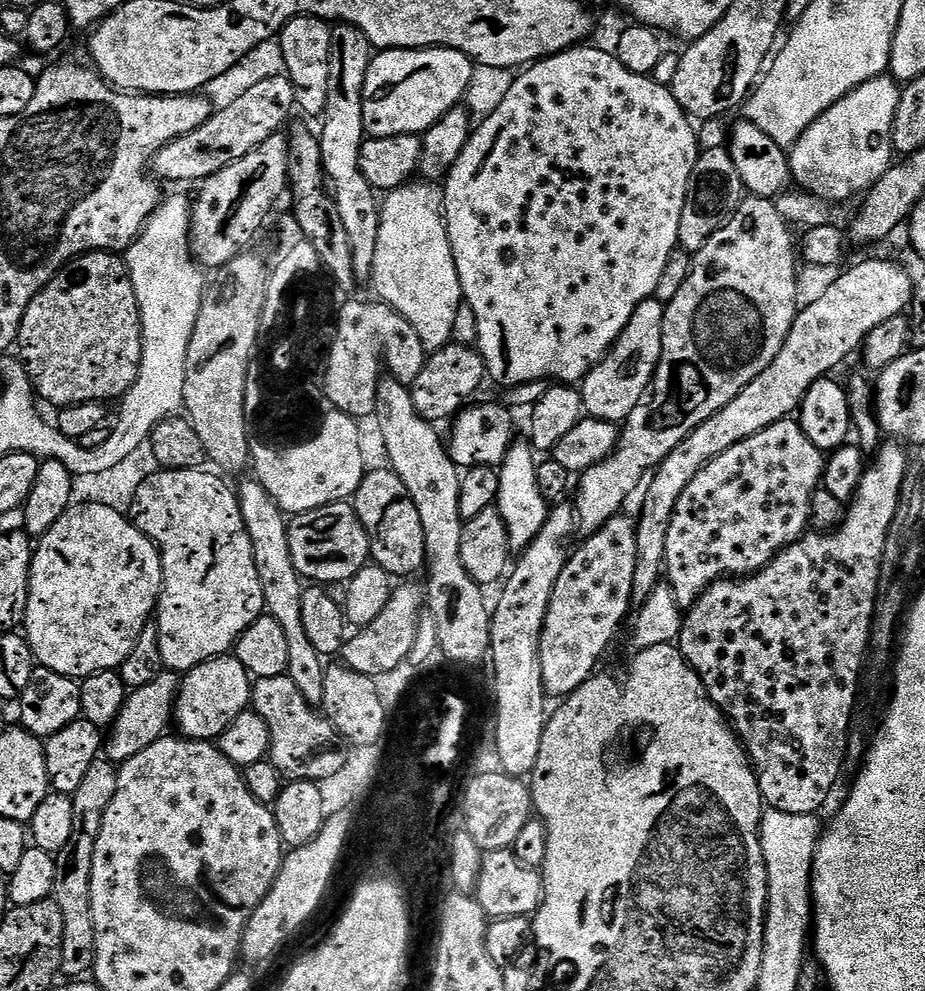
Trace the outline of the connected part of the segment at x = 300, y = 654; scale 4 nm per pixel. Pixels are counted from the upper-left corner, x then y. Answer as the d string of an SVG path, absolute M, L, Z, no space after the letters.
M249 478L238 484L240 509L246 522L246 530L250 534L250 542L254 550L254 566L258 566L258 582L262 582L262 598L267 615L274 618L285 634L287 647L287 676L302 690L302 698L313 706L324 703L326 683L326 660L314 650L310 637L306 634L306 626L302 626L302 598L306 587L305 581L295 569L288 541L289 521L286 514L270 498L270 494L260 485L259 480Z

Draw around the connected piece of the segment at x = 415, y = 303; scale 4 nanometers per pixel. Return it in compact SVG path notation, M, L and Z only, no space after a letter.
M409 182L403 188L395 188L393 192L387 193L383 197L380 206L380 225L378 226L378 251L374 253L374 270L370 281L371 287L376 287L376 292L381 301L392 307L402 318L406 318L406 322L410 322L414 336L420 339L420 344L425 348L425 353L431 354L437 352L440 348L444 348L452 340L452 331L454 330L454 317L458 315L462 303L462 293L460 290L460 279L458 278L458 270L454 266L454 254L450 250L450 238L448 237L448 227L444 221L444 190L439 183L436 182Z

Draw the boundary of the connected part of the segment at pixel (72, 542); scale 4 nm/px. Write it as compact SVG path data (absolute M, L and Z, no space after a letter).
M72 504L54 526L39 537L32 553L32 565L30 566L30 598L26 602L26 618L22 625L23 635L28 641L32 658L42 668L54 670L54 674L69 676L77 682L83 681L85 676L92 676L96 672L110 672L119 669L120 663L134 650L134 642L142 634L142 630L153 619L154 613L160 602L160 592L164 588L164 567L160 561L160 551L156 544L146 534L136 529L136 525L125 513L111 509L110 506L100 504Z

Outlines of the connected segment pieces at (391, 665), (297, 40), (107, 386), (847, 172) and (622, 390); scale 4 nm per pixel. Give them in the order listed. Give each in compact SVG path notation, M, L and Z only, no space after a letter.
M404 582L401 583L404 584L401 586L393 587L392 590L392 597L390 598L390 602L386 602L386 606L384 609L382 609L382 614L378 614L378 618L374 618L374 622L370 622L367 626L365 626L362 629L359 629L355 634L357 636L349 635L347 639L344 641L344 649L340 651L339 659L342 661L345 668L349 668L350 670L354 670L358 674L366 674L367 676L375 678L378 675L386 674L387 671L394 670L395 667L402 666L411 656L408 656L411 654L412 651L416 648L416 635L420 632L420 612L422 616L422 609L425 607L426 600L425 597L422 595L421 589L420 592L418 589L415 588L414 585L412 585L412 582Z
M299 16L280 31L278 41L285 59L284 71L288 81L294 86L296 108L308 116L323 117L326 110L326 90L330 90L332 28L329 21L313 16Z
M86 252L83 256L77 256L70 261L61 272L57 272L54 278L42 291L26 306L26 314L20 323L20 335L18 337L19 359L24 368L28 371L28 376L32 380L32 387L37 395L48 404L56 404L57 409L69 408L75 404L95 404L97 402L109 402L108 400L119 401L131 390L134 382L140 373L140 363L142 362L142 330L140 329L140 307L138 298L134 294L132 279L128 276L128 265L117 253L114 252Z
M891 75L876 76L830 106L790 149L793 181L820 200L848 200L867 193L894 163L892 127L900 90Z
M655 298L643 300L634 310L626 330L613 342L604 359L584 375L579 385L584 411L589 417L619 425L627 420L630 410L642 402L642 394L650 386L656 373L658 362L662 358L662 326L666 305Z

